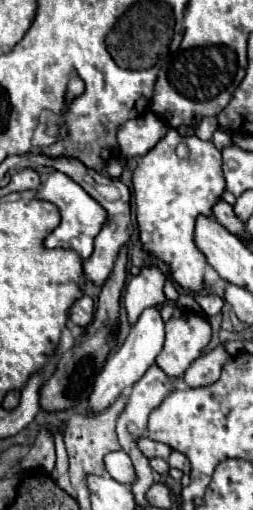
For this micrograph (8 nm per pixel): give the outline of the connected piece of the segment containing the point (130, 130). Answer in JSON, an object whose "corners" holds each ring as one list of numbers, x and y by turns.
{"corners":[[146,112,134,120,128,120,118,130,118,146,126,158,144,156,144,152,152,150,160,138,168,132,168,126,154,114]]}

